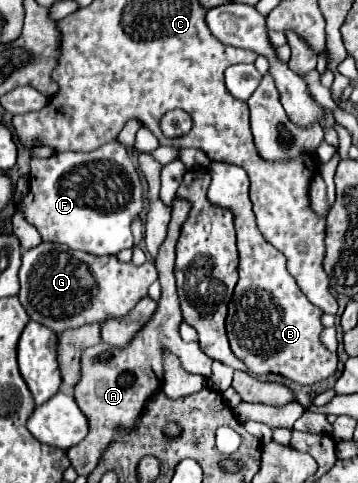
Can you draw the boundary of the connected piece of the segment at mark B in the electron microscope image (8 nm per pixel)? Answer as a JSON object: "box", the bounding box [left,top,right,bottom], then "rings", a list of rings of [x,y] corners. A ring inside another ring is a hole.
{"box":[207,162,337,384],"rings":[[[211,162],[211,186],[207,198],[215,206],[225,206],[235,214],[239,248],[239,282],[229,302],[227,338],[233,354],[251,374],[281,374],[297,384],[315,384],[329,378],[337,368],[337,354],[323,348],[319,332],[321,310],[313,306],[299,290],[285,268],[285,256],[271,246],[257,230],[249,200],[249,178],[243,168]]]}

